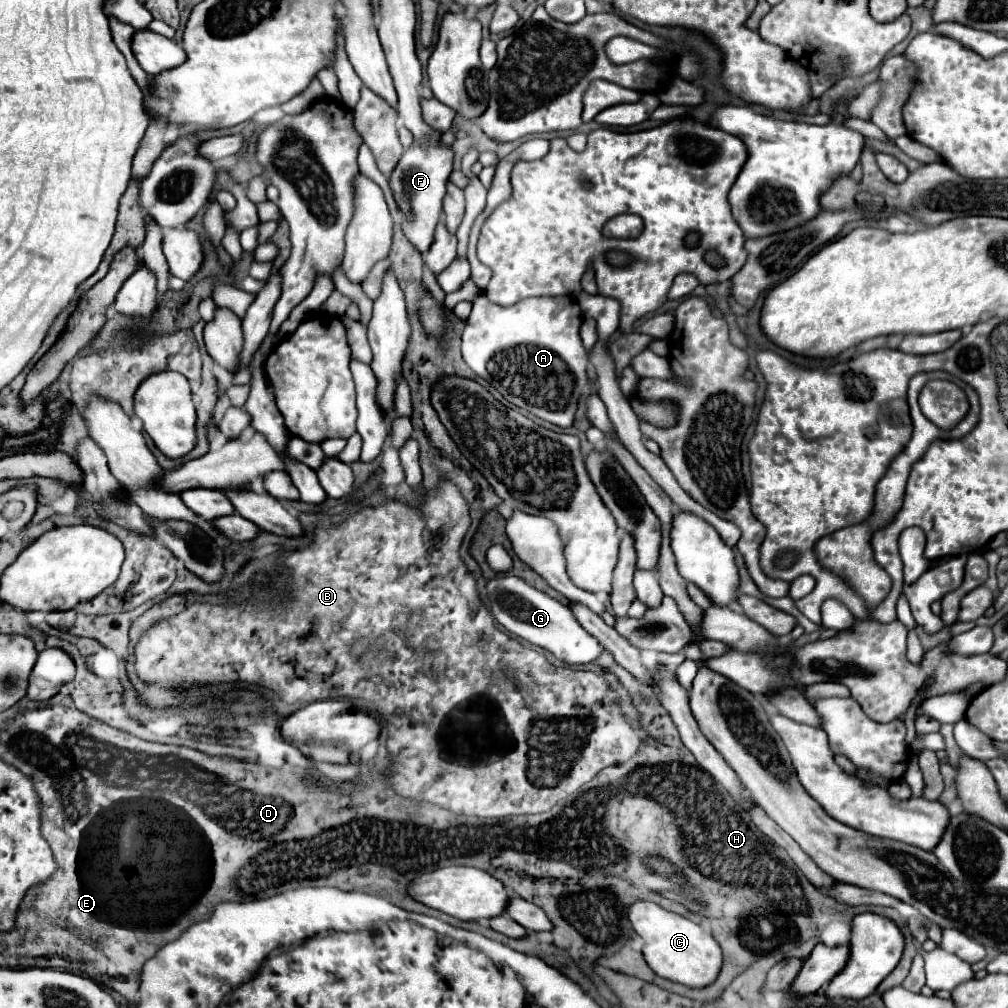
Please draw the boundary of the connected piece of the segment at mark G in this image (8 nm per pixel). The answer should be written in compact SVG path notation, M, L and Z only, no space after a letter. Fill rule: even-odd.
M513 575L491 579L487 583L487 591L489 591L493 617L513 635L551 651L559 661L567 665L589 665L601 657L603 653L601 643L595 641L593 635L589 635L579 625L575 615L559 601L527 585L523 579L517 579Z

